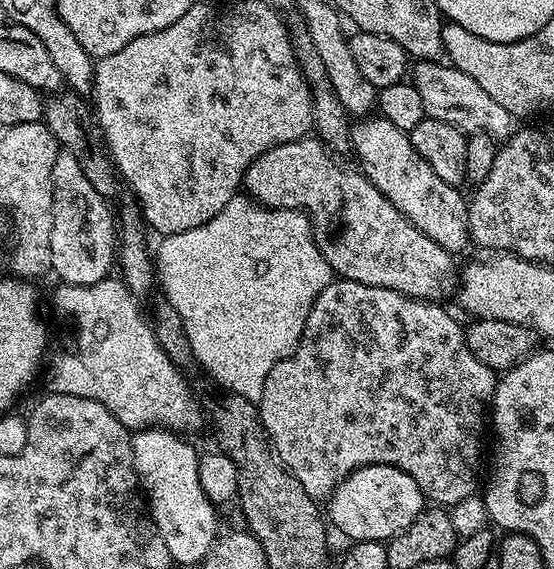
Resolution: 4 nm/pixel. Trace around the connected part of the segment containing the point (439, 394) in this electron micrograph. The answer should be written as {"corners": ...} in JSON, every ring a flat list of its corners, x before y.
{"corners":[[342,278,332,279,331,284,325,286,325,290,321,290,321,294,313,302,313,310,309,310,309,318,305,318,305,330,301,334,299,345,291,351,290,356,286,356,281,362,277,362,277,366,273,366,273,370,269,370,269,378,265,378,265,390,261,390,261,398,257,402,259,417,265,426,267,437,271,440,271,447,274,448,275,455,278,456,280,462,295,475,297,482,301,482,301,486,310,489,313,484,311,476,319,484,334,486,338,484,339,481,345,479,353,470,364,468,370,464,388,464,394,468,400,468,405,474,409,474,409,478,413,478,413,482,417,482,417,486,423,491,424,497,426,497,432,505,454,506,457,502,461,502,465,498,476,495,477,488,475,488,475,483,479,480,479,459,483,456,483,419,485,419,486,416,488,419,488,405,495,399,497,373,495,373,485,362,477,362,477,358,473,358,473,354,470,352,469,346,467,345,467,334,464,325,462,323,459,325,443,307,444,305,439,302,414,300,412,296,402,296,397,290,389,290,388,288,382,288,381,286,369,286,368,284,344,280]]}

